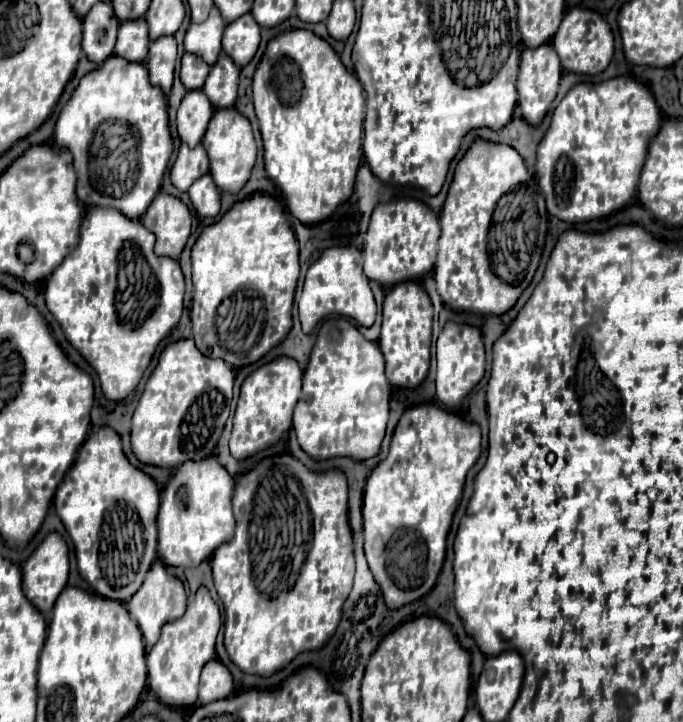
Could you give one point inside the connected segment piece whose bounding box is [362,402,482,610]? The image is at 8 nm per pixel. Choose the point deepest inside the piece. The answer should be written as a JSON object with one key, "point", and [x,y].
{"point":[418,486]}

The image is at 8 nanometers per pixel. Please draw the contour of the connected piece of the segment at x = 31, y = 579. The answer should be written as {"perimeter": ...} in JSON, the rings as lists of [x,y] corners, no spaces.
{"perimeter":[[[50,532],[44,542],[30,554],[30,558],[22,566],[22,588],[26,598],[44,614],[48,614],[68,582],[68,546],[58,532]]]}

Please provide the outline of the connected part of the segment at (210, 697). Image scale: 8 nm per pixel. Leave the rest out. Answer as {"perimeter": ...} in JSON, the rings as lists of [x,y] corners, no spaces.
{"perimeter":[[[210,660],[202,668],[198,702],[200,704],[210,704],[210,702],[228,698],[232,694],[232,688],[234,688],[234,682],[232,682],[230,670],[220,660]]]}

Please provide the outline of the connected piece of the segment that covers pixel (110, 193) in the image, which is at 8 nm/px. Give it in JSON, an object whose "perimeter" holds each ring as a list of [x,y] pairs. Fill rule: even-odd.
{"perimeter":[[[112,56],[112,60],[104,60],[96,70],[88,72],[66,106],[62,108],[56,132],[56,144],[68,148],[74,156],[74,168],[78,176],[76,194],[86,206],[110,206],[126,214],[128,218],[140,218],[148,204],[154,200],[160,190],[164,170],[168,166],[172,154],[172,138],[168,130],[168,100],[160,88],[152,88],[148,84],[148,68],[146,64],[128,62],[120,56]],[[102,122],[110,122],[110,128],[102,128]]]}

